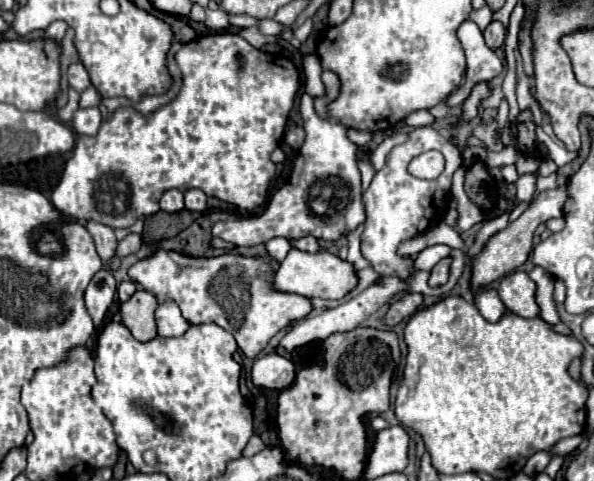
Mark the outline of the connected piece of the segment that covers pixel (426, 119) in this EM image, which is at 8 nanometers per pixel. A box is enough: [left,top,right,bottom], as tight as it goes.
[404,111,434,127]

